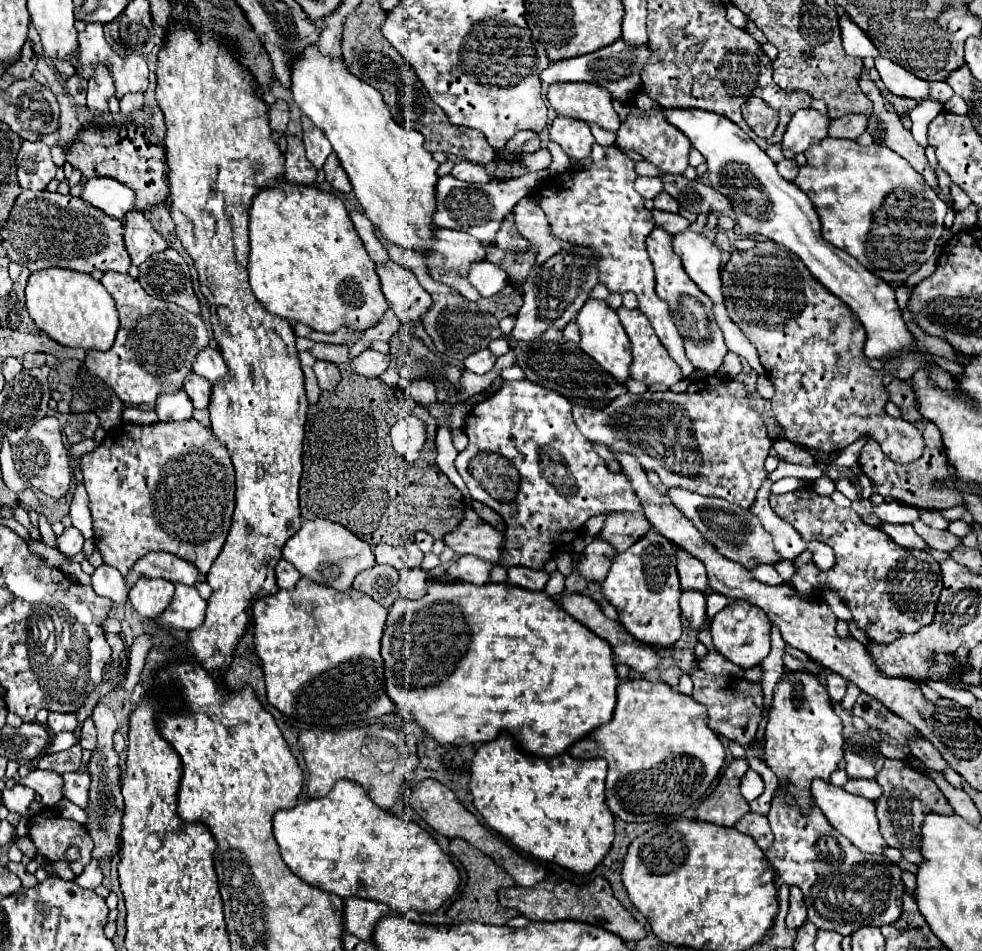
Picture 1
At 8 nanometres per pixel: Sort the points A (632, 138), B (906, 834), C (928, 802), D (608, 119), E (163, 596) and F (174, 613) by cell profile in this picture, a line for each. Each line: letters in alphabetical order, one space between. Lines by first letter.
A
B C
D
E
F

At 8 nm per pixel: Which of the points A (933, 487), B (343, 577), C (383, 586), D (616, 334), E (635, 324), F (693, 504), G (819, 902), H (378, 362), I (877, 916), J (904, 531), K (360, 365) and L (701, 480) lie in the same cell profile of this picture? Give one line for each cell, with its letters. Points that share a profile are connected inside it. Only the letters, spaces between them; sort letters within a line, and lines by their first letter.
A
B
C
D
E
F
G I
H K
J
L

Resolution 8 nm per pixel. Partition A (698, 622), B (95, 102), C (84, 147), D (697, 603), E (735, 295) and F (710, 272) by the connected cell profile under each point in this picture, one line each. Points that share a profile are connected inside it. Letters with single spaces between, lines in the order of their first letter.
A D
B
C
E
F

